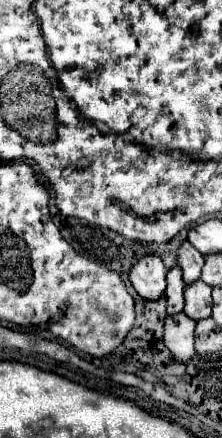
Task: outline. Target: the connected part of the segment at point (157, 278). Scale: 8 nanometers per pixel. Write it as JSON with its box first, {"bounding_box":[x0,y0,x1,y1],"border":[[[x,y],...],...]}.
{"bounding_box":[130,254,166,300],"border":[[[154,254],[138,258],[130,268],[134,290],[146,300],[158,300],[166,290],[166,266]]]}

